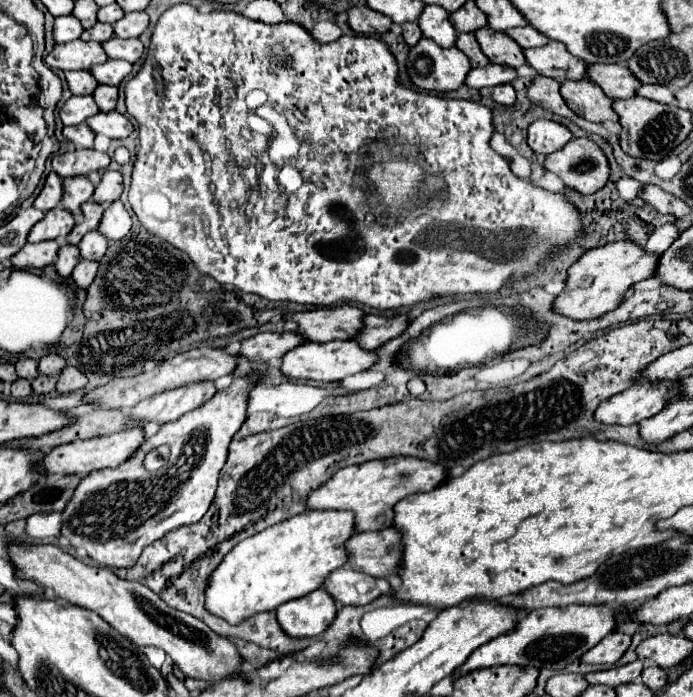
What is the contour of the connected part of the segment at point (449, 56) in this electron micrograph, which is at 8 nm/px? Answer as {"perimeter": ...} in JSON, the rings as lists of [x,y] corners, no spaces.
{"perimeter":[[[422,38],[408,54],[408,76],[424,90],[456,90],[470,72],[470,60],[456,46],[440,48],[434,40]]]}

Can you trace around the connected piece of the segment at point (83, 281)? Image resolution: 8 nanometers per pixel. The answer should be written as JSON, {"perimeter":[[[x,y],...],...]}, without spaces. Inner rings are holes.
{"perimeter":[[[82,260],[74,272],[72,272],[72,278],[74,282],[80,286],[80,288],[88,288],[92,284],[92,280],[96,278],[96,272],[98,272],[98,262],[96,260]]]}

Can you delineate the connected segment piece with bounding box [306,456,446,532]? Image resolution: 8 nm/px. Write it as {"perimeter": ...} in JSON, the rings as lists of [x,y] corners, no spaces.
{"perimeter":[[[394,456],[382,460],[368,460],[362,464],[346,466],[336,472],[326,484],[312,490],[306,496],[306,506],[312,510],[348,510],[354,514],[354,530],[370,532],[392,526],[392,506],[418,492],[434,490],[446,478],[446,470],[440,464],[432,464],[420,458]]]}

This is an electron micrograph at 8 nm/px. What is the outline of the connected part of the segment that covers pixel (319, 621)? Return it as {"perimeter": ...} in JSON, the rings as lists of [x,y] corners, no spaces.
{"perimeter":[[[318,588],[302,598],[284,602],[276,614],[282,630],[292,638],[320,636],[336,618],[338,606],[332,596]]]}

